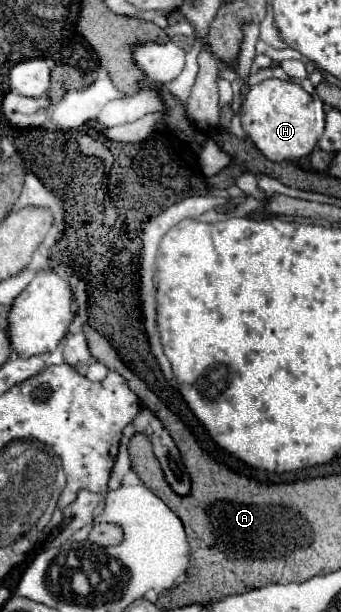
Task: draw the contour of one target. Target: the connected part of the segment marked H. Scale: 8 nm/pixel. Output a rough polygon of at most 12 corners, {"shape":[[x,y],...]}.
{"shape":[[299,83],[249,89],[241,123],[271,161],[309,155],[324,103]]}

